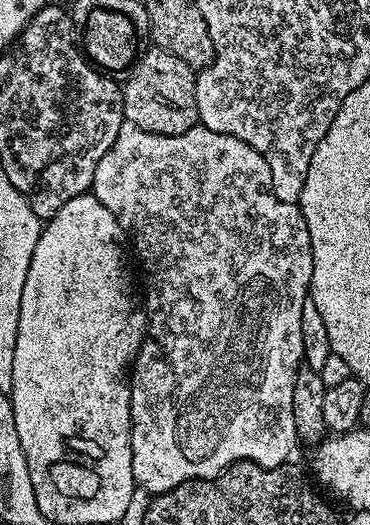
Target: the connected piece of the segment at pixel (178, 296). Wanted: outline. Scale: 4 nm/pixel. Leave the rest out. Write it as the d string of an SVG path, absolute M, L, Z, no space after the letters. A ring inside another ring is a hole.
M125 122L124 126L118 132L114 144L110 144L110 152L98 160L98 168L94 168L94 180L92 181L91 193L95 194L110 212L118 220L118 224L124 230L125 235L130 239L130 246L136 249L136 258L140 261L140 266L144 269L144 286L148 291L143 291L142 302L148 311L148 336L140 346L140 351L136 354L136 360L130 370L130 412L132 413L132 467L134 468L134 480L137 487L146 489L152 496L165 494L167 490L172 490L178 484L189 482L195 478L212 478L215 474L221 472L228 466L233 466L235 462L253 462L259 466L282 466L289 461L292 449L298 446L296 437L296 425L294 424L294 376L299 372L304 360L304 349L302 348L302 308L305 302L310 298L310 287L312 285L312 245L310 244L310 232L306 228L306 220L302 216L299 205L295 202L278 200L271 192L272 177L270 168L266 160L250 144L238 140L234 136L226 136L222 132L214 132L210 128L202 125L196 125L190 128L190 132L182 132L178 136L162 136L154 132L146 132L134 124Z

